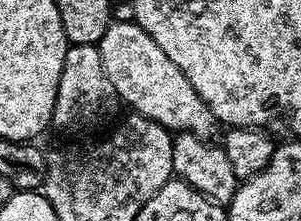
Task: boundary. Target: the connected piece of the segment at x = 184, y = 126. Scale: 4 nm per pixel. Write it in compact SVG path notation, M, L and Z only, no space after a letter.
M114 21L108 26L106 33L102 33L102 41L98 44L102 69L105 70L106 77L110 79L115 94L120 99L124 98L132 106L129 108L135 114L162 125L170 132L189 131L201 137L211 136L211 131L217 130L218 127L216 118L210 113L206 101L202 101L202 97L198 97L194 85L190 85L190 81L186 81L186 73L182 73L182 69L178 69L178 65L174 65L174 61L170 61L170 57L166 57L166 53L162 53L162 48L154 42L154 37L150 37L150 33L146 33L146 29L139 27L135 21L127 22Z

